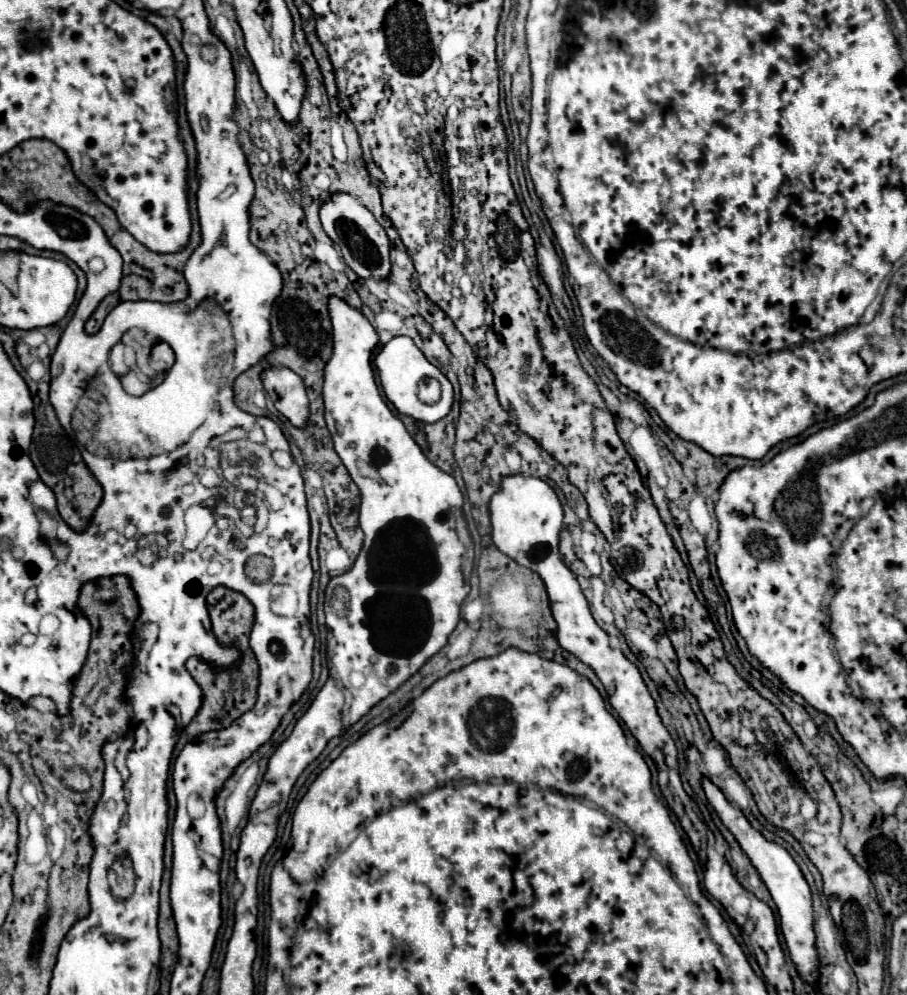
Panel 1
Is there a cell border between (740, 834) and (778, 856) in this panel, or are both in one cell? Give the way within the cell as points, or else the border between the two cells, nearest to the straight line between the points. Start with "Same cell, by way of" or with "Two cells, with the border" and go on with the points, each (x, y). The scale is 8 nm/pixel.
Same cell, by way of (758, 843)

